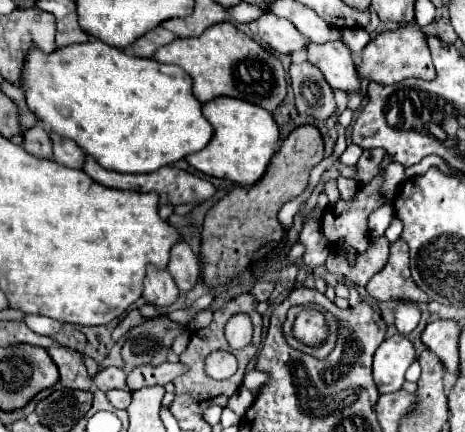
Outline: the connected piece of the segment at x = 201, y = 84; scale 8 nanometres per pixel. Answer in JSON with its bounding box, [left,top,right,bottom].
[154,21,286,111]

